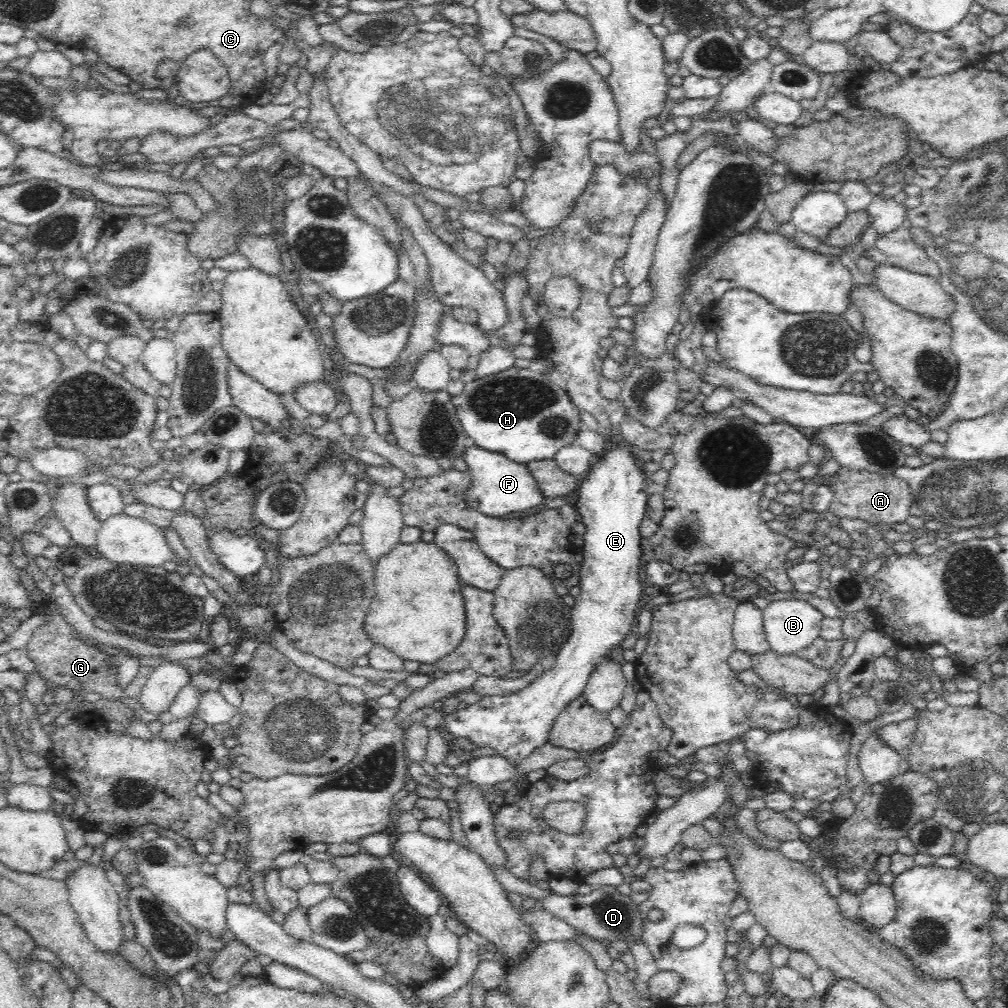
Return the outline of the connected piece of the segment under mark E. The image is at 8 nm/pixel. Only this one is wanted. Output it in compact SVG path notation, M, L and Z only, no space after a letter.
M608 442L609 447L607 448L607 453L598 459L596 463L594 463L589 470L589 473L586 475L586 478L580 482L578 486L578 502L577 502L577 512L578 516L580 516L580 522L586 526L586 532L584 534L584 564L582 564L579 586L581 595L576 599L576 603L574 604L573 609L571 610L571 618L572 618L572 629L570 637L567 640L567 643L563 645L563 647L559 650L557 655L556 664L550 668L550 670L546 670L543 672L532 684L529 684L526 688L519 690L515 694L510 694L510 696L490 696L490 698L482 698L480 702L474 705L468 706L468 709L458 709L458 712L452 716L444 716L444 723L441 727L446 728L446 730L450 731L451 738L455 736L462 736L462 738L468 738L472 744L476 747L480 748L492 748L496 755L503 756L510 764L515 765L516 767L519 764L522 764L526 757L529 757L534 750L540 748L543 744L549 742L549 736L556 723L556 720L560 718L560 714L568 708L568 704L570 702L574 702L576 698L583 696L585 686L588 684L589 676L591 672L597 667L597 664L602 662L609 654L609 651L615 647L618 647L621 642L623 642L632 632L634 625L636 624L636 608L638 608L638 603L640 602L640 596L642 596L642 582L640 582L639 578L639 568L644 562L641 560L641 540L642 537L639 533L640 523L642 519L645 517L645 510L648 504L648 492L646 489L649 486L649 480L646 473L641 468L641 464L635 459L632 455L632 451L634 449L630 448L628 444L611 444Z

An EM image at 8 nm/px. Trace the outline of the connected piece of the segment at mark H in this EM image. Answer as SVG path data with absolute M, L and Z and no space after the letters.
M512 367L494 378L473 380L465 385L461 395L452 397L452 402L463 424L463 437L470 436L476 446L525 465L533 460L554 459L561 448L576 444L578 433L585 428L581 422L581 411L571 401L567 391L556 385L549 375L536 374L530 369Z

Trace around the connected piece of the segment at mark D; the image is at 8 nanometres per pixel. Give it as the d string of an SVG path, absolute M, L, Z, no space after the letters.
M595 888L586 896L550 893L543 901L536 901L536 904L567 922L574 930L602 941L606 947L610 947L613 941L625 942L628 946L630 943L642 943L643 922L648 920L639 911L639 904L632 901L631 895L622 895L617 890L610 894L602 888Z

